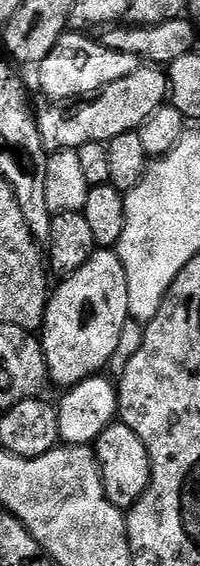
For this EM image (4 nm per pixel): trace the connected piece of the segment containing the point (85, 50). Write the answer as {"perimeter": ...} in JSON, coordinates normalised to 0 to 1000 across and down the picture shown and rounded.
{"perimeter":[[[330,58],[200,111],[180,113],[185,147],[245,178],[365,178],[510,161],[555,143],[615,143],[635,129],[675,129],[710,117],[710,106],[655,94],[595,94],[535,87],[495,72],[440,69],[425,58]]]}

